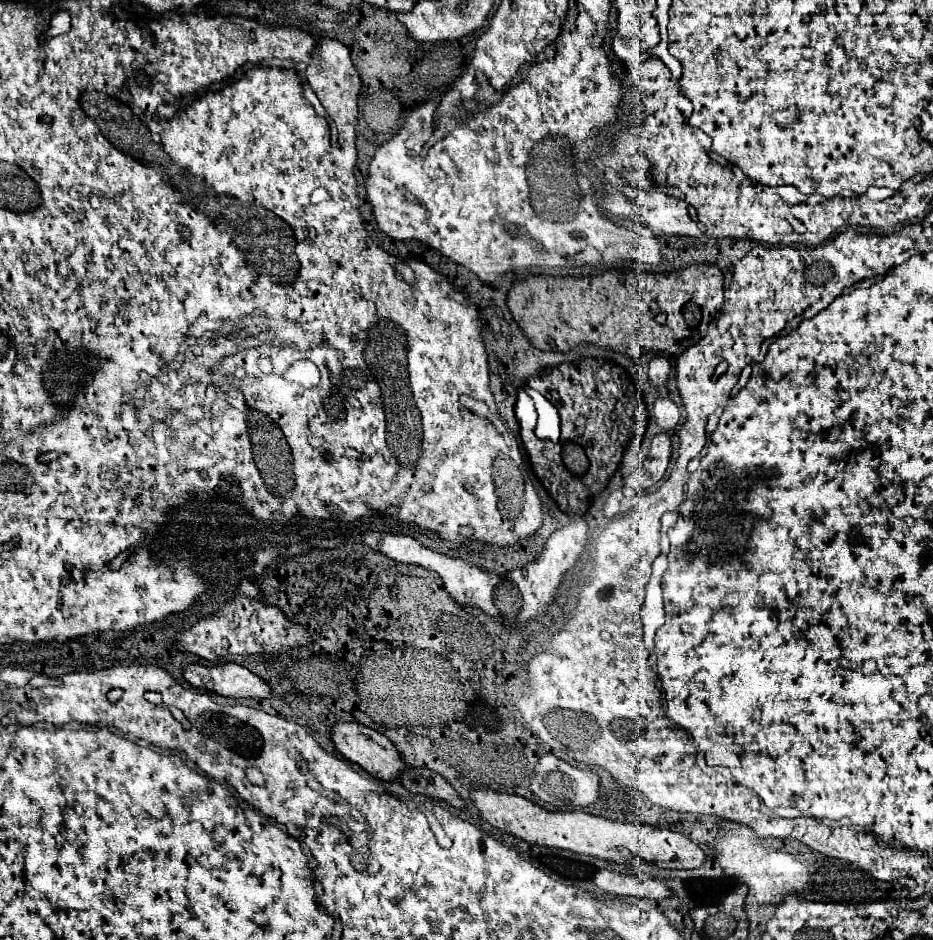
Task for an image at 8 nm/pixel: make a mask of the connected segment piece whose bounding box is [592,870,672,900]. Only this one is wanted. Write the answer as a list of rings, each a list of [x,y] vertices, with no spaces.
[[[600,870],[594,874],[594,884],[608,892],[608,894],[616,894],[616,896],[634,896],[634,898],[648,898],[648,900],[662,900],[666,896],[670,896],[672,892],[654,878],[654,890],[652,890],[652,882],[640,882],[632,876],[624,876],[624,874],[614,874],[608,870]]]

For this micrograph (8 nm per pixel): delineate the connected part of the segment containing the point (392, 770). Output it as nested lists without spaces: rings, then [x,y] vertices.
[[[336,722],[332,726],[332,742],[346,760],[362,766],[368,774],[380,780],[396,780],[396,774],[400,774],[406,768],[398,750],[392,746],[392,742],[388,742],[388,738],[384,738],[380,732],[368,726],[362,726],[356,722]]]

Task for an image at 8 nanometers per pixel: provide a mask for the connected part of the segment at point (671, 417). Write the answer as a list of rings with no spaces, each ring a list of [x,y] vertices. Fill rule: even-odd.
[[[656,398],[654,400],[654,418],[660,428],[672,430],[680,420],[678,406],[670,398]]]

